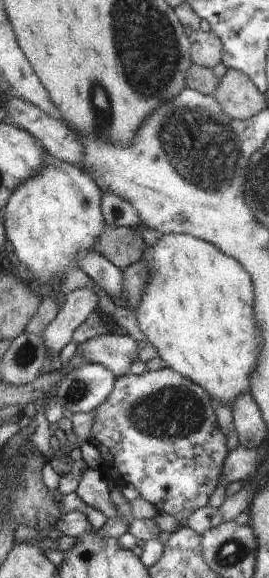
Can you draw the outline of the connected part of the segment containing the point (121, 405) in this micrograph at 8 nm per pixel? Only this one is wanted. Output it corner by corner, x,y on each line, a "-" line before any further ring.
167,367
151,372
146,370
141,375
125,374
124,376
116,378
112,393
110,393
98,408
90,412
95,413
95,416
93,417
93,426
90,435
86,441
92,443
96,448
100,443
100,451
106,453
106,455
110,455
110,463
112,463
112,467
116,469
116,473
118,473
126,483
132,483
140,497
154,504
154,507
162,517
172,516
180,522
183,519
188,519
192,512
209,504
210,496
214,493
214,490
218,487
220,482
224,458
229,452
226,446
226,436
219,427
216,427
216,414
210,404
211,398
211,395
203,387
200,387
200,385
189,380
187,377
180,375
180,372
174,371
172,368

